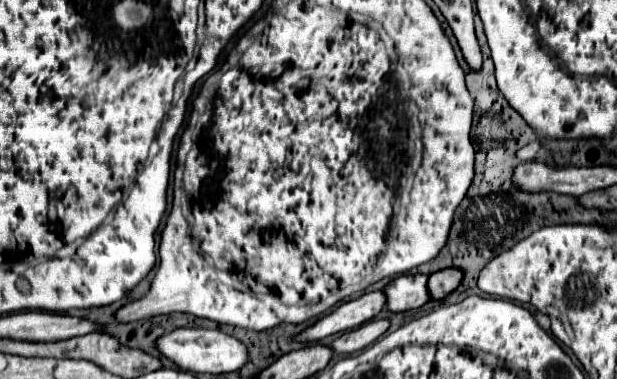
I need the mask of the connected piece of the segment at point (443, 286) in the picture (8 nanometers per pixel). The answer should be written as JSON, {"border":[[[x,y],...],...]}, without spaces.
{"border":[[[445,268],[445,270],[439,270],[439,272],[431,274],[431,278],[429,278],[431,296],[435,300],[445,298],[453,290],[457,290],[457,286],[461,284],[461,278],[463,278],[463,272],[457,270],[457,268]]]}

